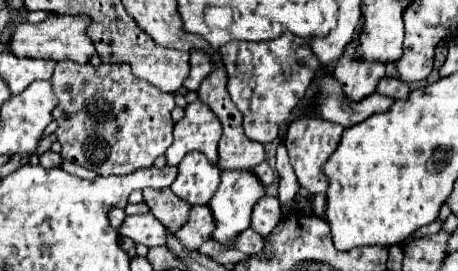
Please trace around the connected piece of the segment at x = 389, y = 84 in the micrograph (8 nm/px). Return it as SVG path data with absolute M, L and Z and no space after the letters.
M383 77L377 85L377 93L383 93L383 95L389 95L393 99L407 99L409 95L409 87L407 83L403 83L401 79L397 77Z

